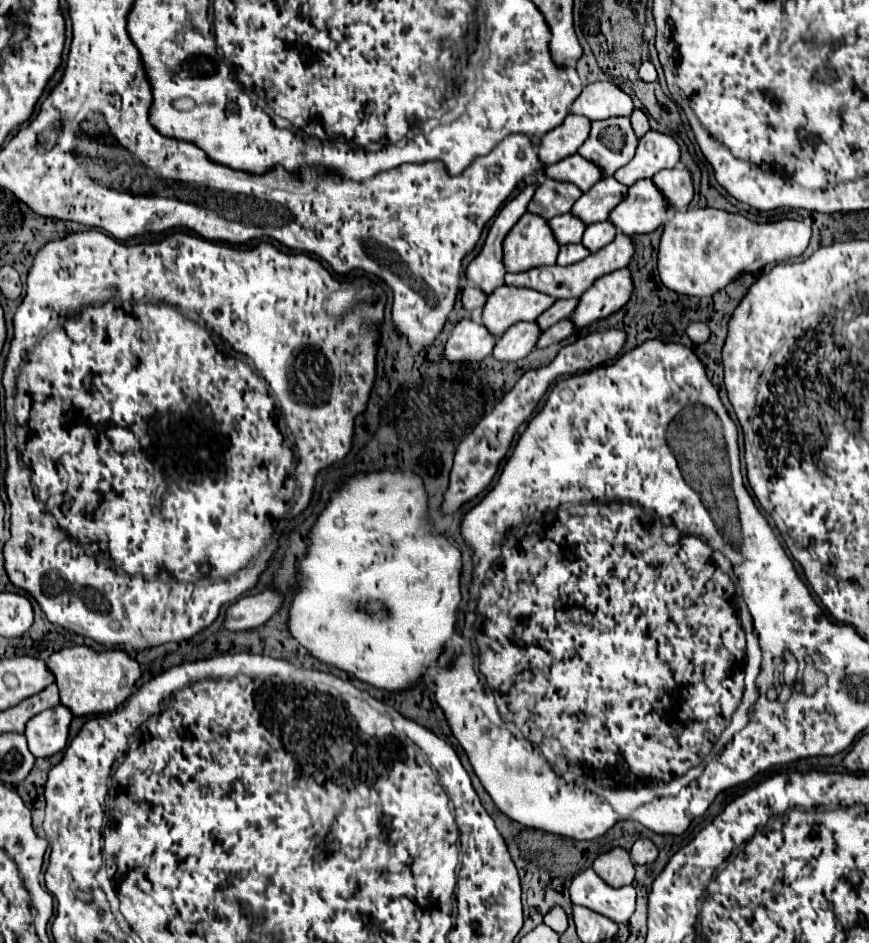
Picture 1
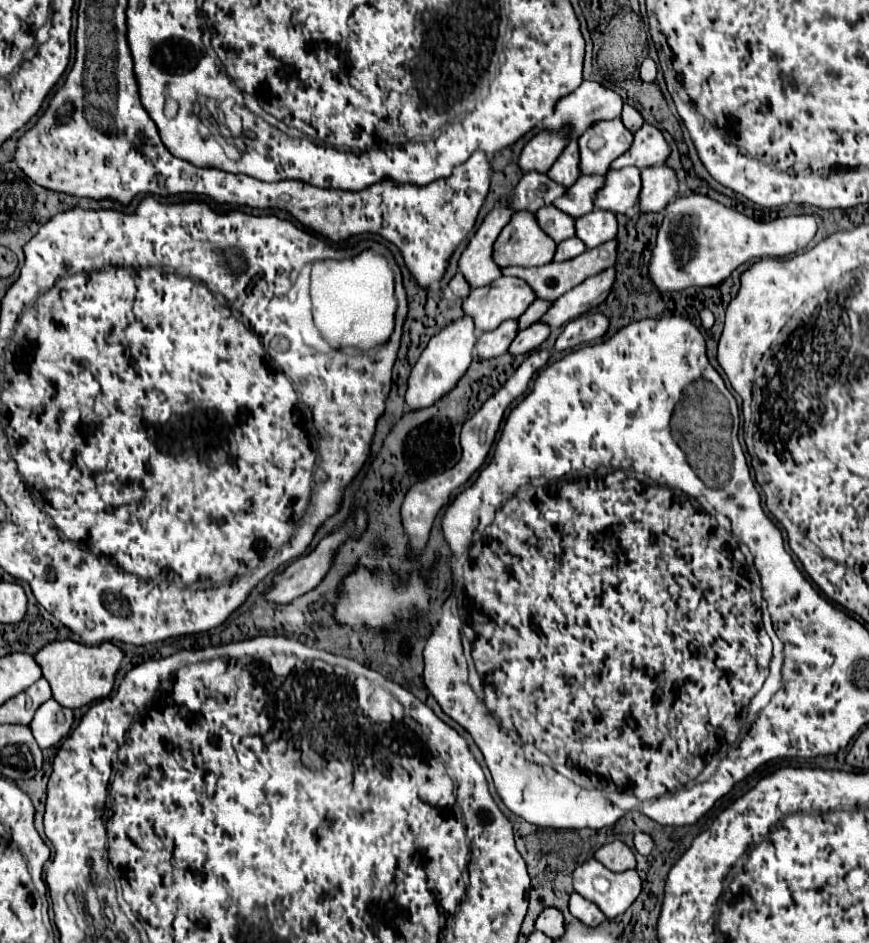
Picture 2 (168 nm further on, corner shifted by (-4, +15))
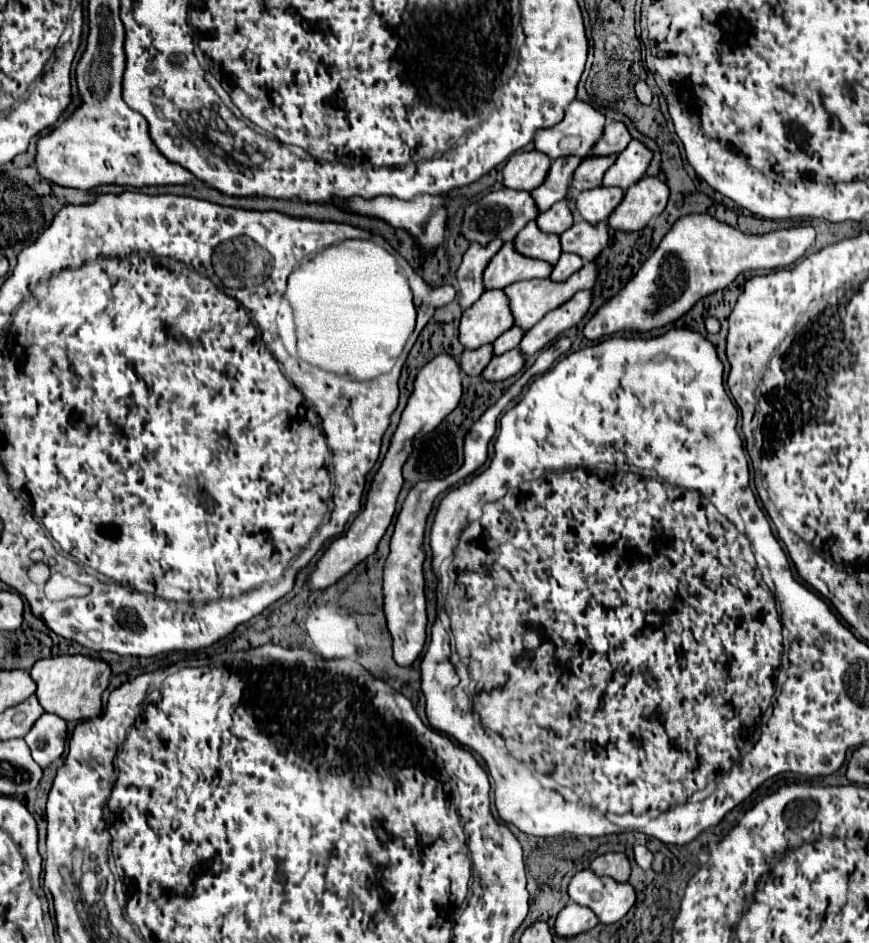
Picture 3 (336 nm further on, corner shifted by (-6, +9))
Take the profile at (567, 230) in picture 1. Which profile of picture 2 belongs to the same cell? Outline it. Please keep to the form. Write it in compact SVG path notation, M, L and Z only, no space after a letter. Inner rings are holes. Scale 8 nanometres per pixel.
M554 205L550 207L542 207L540 211L536 211L536 219L540 223L540 227L556 241L564 241L568 237L574 235L574 219L566 213L562 213L560 209L554 209Z

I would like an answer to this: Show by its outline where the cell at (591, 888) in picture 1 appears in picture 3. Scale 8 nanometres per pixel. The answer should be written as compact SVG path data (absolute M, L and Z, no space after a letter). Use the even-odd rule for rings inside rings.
M590 869L580 871L568 885L570 901L590 907L600 923L616 923L636 903L636 891L630 883L618 883L608 877L592 875Z

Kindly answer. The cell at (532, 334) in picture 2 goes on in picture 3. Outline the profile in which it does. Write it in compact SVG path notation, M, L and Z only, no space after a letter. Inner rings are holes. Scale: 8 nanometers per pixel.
M512 349L500 357L494 357L488 367L480 373L482 379L488 381L504 381L508 377L514 377L524 367L524 355L520 349Z

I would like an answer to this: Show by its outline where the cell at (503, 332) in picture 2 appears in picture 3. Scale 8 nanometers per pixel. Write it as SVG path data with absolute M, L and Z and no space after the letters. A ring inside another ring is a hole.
M482 345L480 349L464 349L460 355L460 371L464 375L480 375L480 371L490 363L492 359L492 345Z

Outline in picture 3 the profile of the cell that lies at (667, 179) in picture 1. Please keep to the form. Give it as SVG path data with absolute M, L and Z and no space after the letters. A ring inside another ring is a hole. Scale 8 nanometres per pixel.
M646 177L628 187L622 203L608 217L608 227L614 231L640 231L648 221L660 215L668 203L668 187L658 177Z

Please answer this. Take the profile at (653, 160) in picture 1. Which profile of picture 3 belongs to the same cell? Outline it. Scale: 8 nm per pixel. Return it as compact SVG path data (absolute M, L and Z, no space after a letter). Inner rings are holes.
M630 141L628 147L616 157L612 167L606 171L602 185L628 189L646 173L650 159L650 149L646 149L640 141Z

